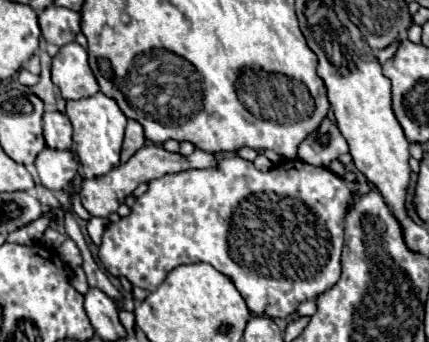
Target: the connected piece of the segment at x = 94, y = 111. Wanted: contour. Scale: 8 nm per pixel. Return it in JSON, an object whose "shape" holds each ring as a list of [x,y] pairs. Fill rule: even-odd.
{"shape":[[[98,92],[88,98],[66,102],[66,116],[74,126],[74,146],[84,168],[84,178],[96,178],[112,170],[120,160],[120,148],[126,128],[126,116],[120,112],[118,104],[112,98]]]}

